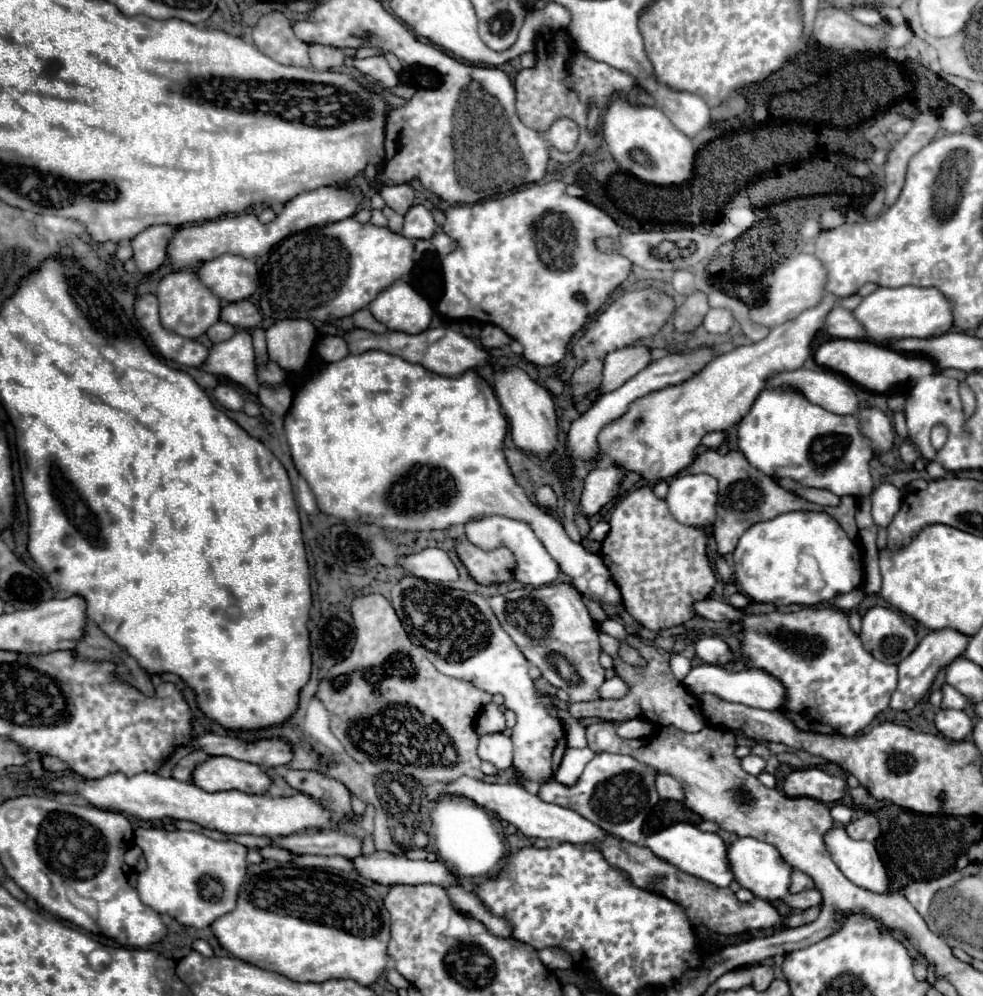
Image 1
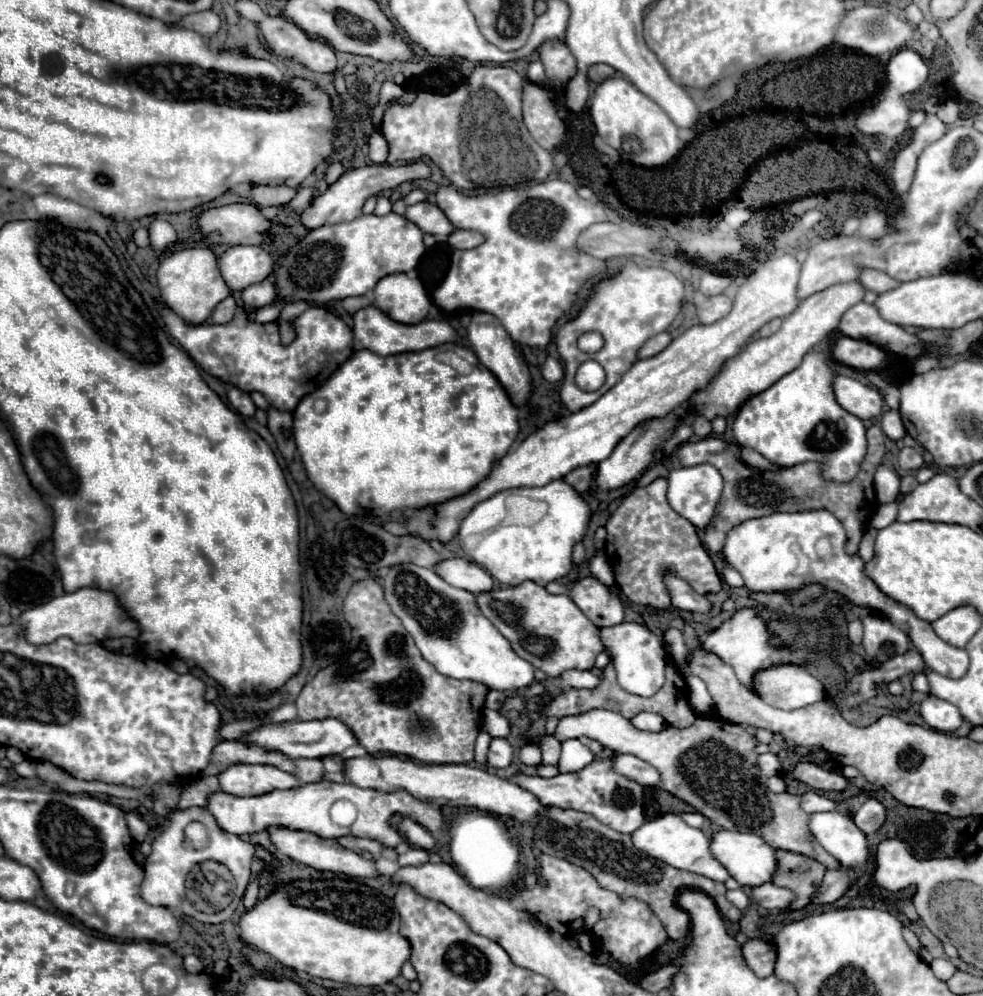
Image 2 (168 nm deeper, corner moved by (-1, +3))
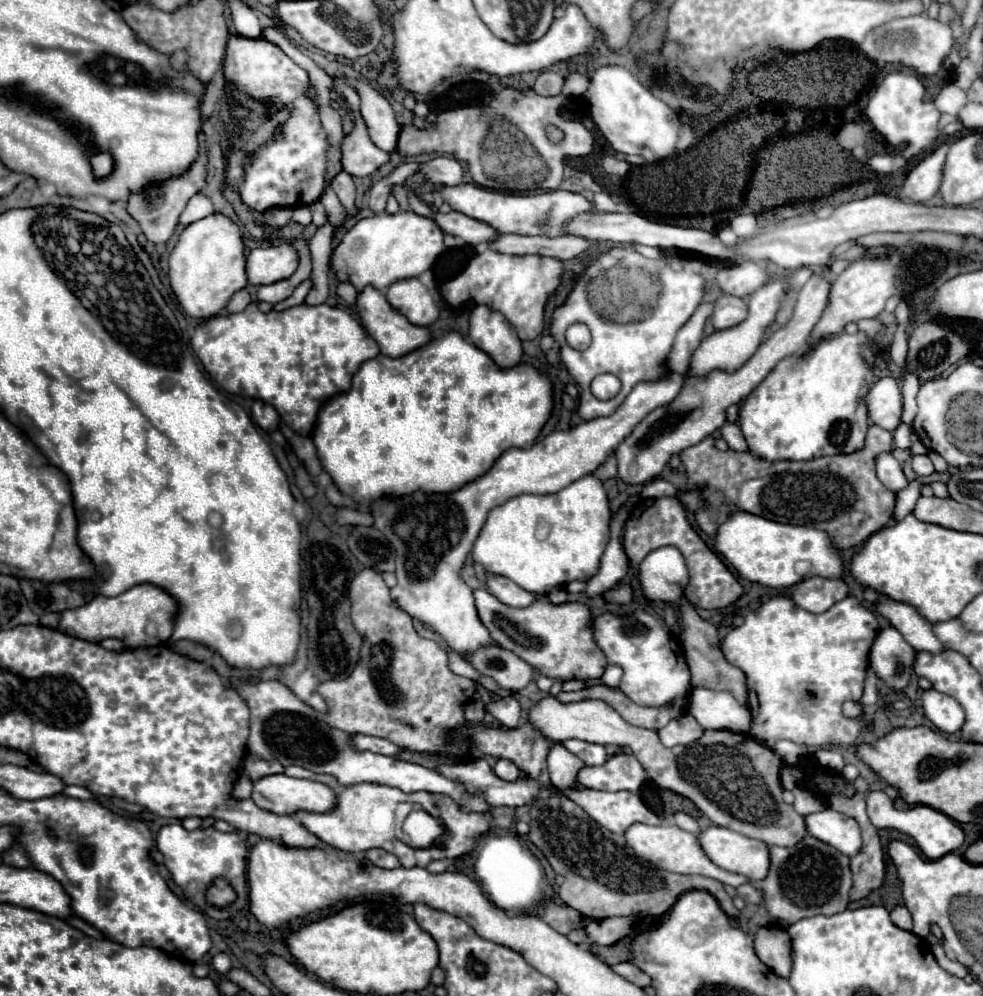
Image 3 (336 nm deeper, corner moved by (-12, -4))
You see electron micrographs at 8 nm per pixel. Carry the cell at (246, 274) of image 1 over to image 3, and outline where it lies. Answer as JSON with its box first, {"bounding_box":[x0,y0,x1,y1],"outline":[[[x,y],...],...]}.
{"bounding_box":[246,241,300,287],"outline":[[[292,241],[274,247],[254,249],[246,259],[248,283],[260,287],[288,279],[298,269],[298,261],[300,257]]]}

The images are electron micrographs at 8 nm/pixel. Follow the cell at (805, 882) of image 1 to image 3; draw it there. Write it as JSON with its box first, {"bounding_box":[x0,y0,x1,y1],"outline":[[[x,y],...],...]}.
{"bounding_box":[752,837,852,925],"outline":[[[804,837],[796,847],[770,847],[770,871],[762,881],[752,883],[756,889],[762,889],[764,895],[764,905],[770,913],[772,919],[784,921],[792,925],[794,921],[800,921],[804,917],[812,915],[836,915],[844,911],[850,903],[850,889],[852,889],[852,873],[850,873],[850,857],[844,853],[838,853],[838,849],[814,839],[814,837]]]}

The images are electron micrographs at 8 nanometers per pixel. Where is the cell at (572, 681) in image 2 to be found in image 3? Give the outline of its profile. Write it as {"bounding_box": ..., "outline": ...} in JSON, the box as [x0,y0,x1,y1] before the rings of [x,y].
{"bounding_box":[464,645,534,693],"outline":[[[490,645],[490,649],[478,649],[474,657],[464,657],[480,675],[492,677],[502,689],[518,693],[522,691],[532,679],[534,669],[524,663],[518,655],[502,649],[498,645]]]}

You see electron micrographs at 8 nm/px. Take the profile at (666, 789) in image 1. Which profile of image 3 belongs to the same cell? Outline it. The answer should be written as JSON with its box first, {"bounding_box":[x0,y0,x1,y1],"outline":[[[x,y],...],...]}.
{"bounding_box":[578,753,646,791],"outline":[[[618,753],[608,757],[604,765],[584,767],[578,773],[578,783],[588,789],[602,791],[638,791],[646,781],[646,771],[634,755]]]}

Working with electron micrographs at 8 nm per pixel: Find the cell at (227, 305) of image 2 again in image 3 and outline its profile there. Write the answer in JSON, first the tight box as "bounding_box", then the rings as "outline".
{"bounding_box":[226,289,250,313],"outline":[[[240,289],[240,291],[234,293],[234,297],[228,301],[226,311],[228,311],[228,313],[240,313],[240,311],[246,309],[248,303],[250,303],[250,293],[248,293],[248,289]]]}

